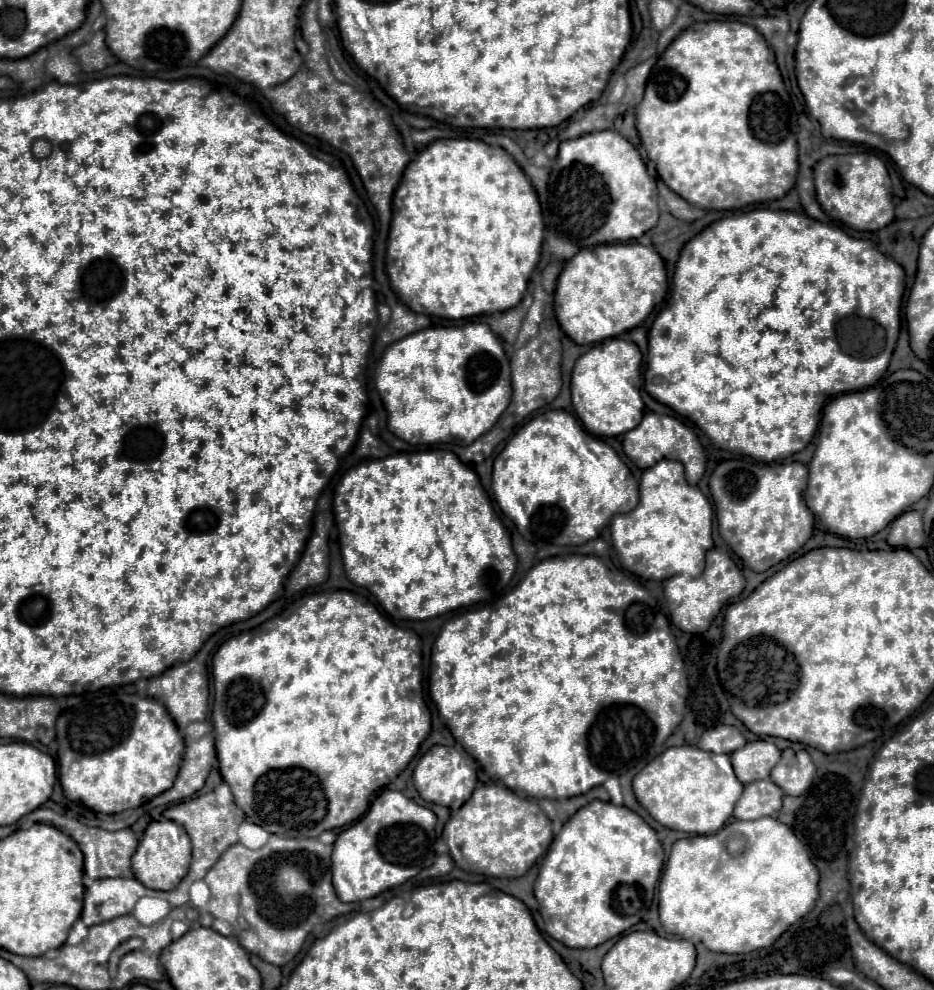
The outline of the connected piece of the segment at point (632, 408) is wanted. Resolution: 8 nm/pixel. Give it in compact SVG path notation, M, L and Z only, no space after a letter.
M620 337L594 345L584 353L572 371L572 405L574 413L596 437L616 437L634 429L644 416L645 405L640 397L642 385L642 353L636 343Z

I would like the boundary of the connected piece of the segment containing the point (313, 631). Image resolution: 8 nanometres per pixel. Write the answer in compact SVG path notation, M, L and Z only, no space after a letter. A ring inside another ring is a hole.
M328 591L306 595L292 603L290 607L286 607L276 617L268 619L266 623L228 639L212 659L212 675L214 675L214 691L216 691L212 723L214 723L220 773L224 781L230 785L234 801L246 813L246 817L252 823L260 825L262 829L268 829L270 833L280 833L284 837L296 837L296 839L318 837L322 831L338 829L360 819L370 805L370 797L380 787L394 781L402 769L406 769L406 765L414 759L422 741L430 733L430 711L422 695L420 641L416 633L396 629L392 619L384 617L372 601L350 591ZM400 657L408 657L408 665L412 665L414 669L406 679L402 679L402 675L398 679L396 673L396 665L400 665Z

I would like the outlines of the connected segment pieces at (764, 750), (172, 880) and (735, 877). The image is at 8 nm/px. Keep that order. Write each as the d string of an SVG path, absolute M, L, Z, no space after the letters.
M758 739L736 749L730 757L736 777L746 785L770 777L770 771L780 761L780 749L770 741Z
M152 821L146 827L144 837L142 837L136 853L132 855L134 877L142 885L146 885L148 889L174 891L178 887L178 883L182 881L182 877L188 873L190 857L192 857L190 853L192 853L190 837L180 823L176 823L176 821Z
M762 817L756 821L732 821L714 835L694 835L694 837L678 839L672 845L672 853L670 853L666 869L662 873L658 893L660 893L660 921L668 933L678 935L682 939L698 939L710 951L716 951L716 953L750 953L750 951L772 945L792 923L796 923L800 917L804 917L808 911L812 911L812 907L818 899L818 869L810 861L806 847L798 841L798 837L792 833L792 829L786 827L784 823L780 823L772 817Z

